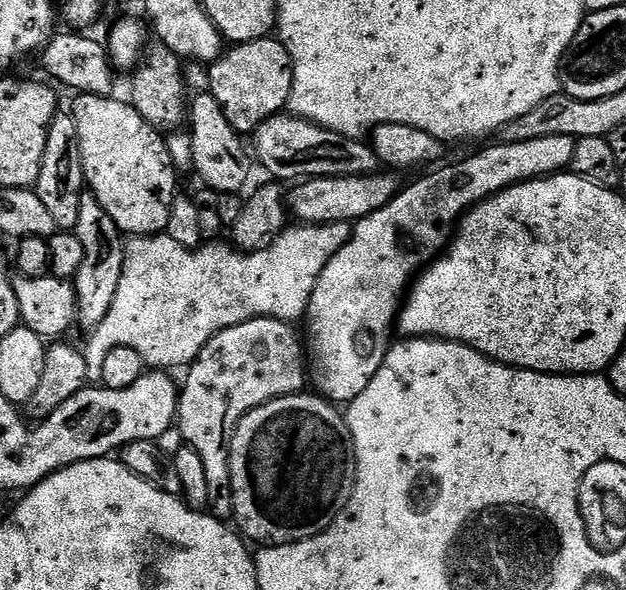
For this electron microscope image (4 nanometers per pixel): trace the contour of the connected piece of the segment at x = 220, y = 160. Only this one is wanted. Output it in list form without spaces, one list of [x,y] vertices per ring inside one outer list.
[[[204,91],[195,96],[191,101],[191,110],[188,112],[187,119],[189,123],[193,123],[191,134],[193,136],[193,169],[198,173],[211,188],[214,189],[214,194],[220,195],[223,193],[241,193],[244,190],[244,185],[249,181],[249,157],[251,161],[251,153],[245,150],[242,134],[228,122],[227,115],[224,113],[224,107],[213,97],[209,91]]]

